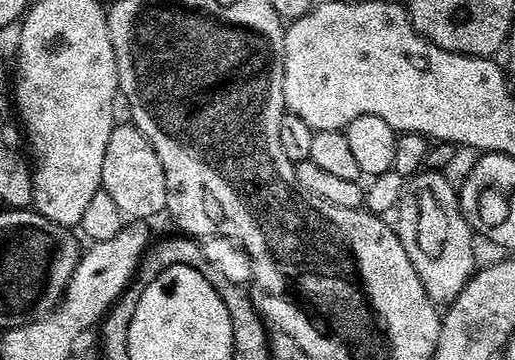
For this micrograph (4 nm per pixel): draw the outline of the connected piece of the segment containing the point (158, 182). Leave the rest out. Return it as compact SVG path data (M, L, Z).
M133 116L128 120L111 123L109 141L105 145L105 161L101 161L102 190L117 201L124 213L135 221L150 220L150 215L162 212L167 205L165 169L161 169L160 153L145 137Z

